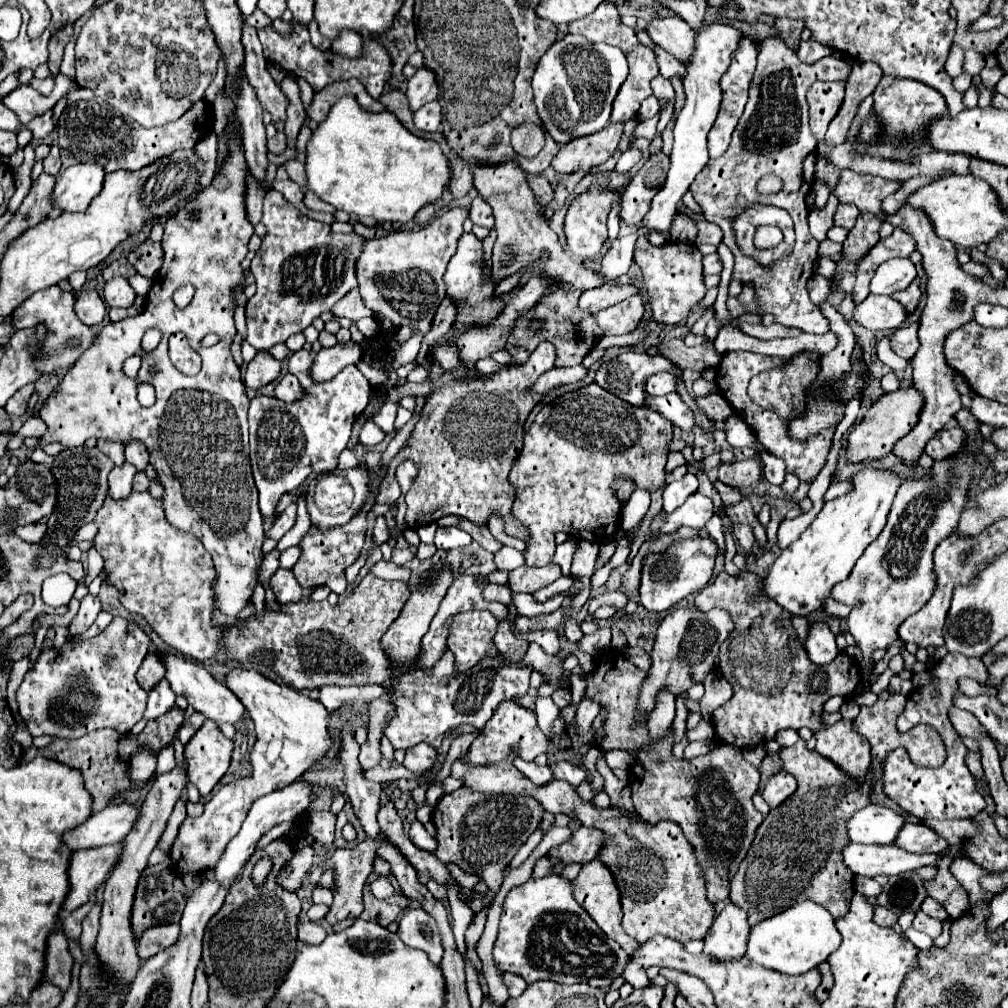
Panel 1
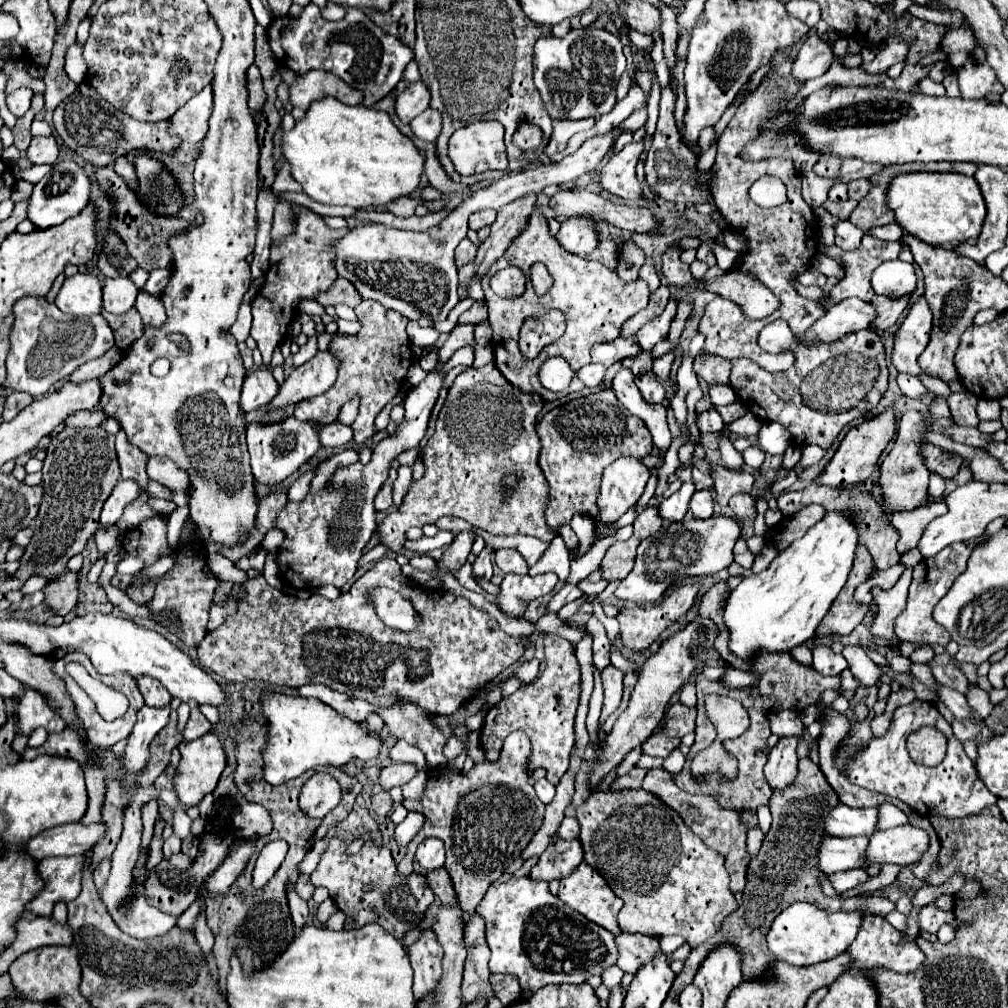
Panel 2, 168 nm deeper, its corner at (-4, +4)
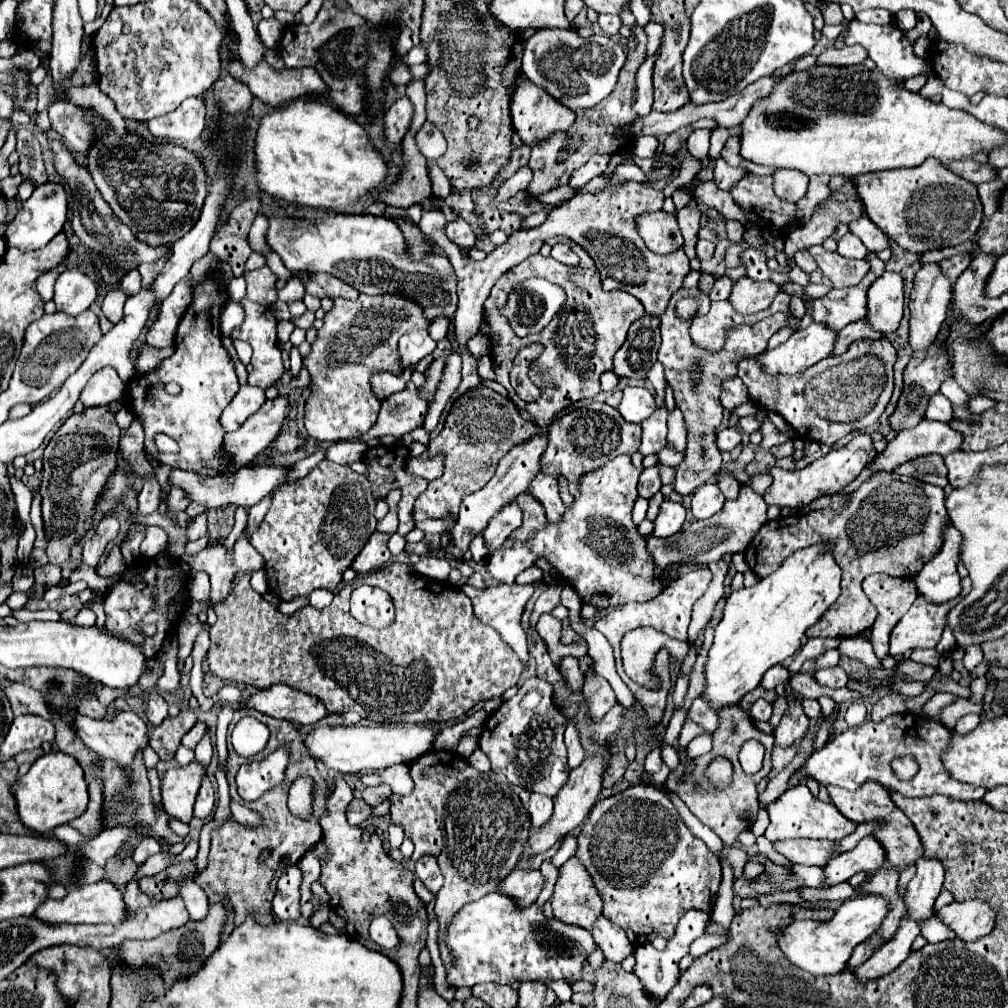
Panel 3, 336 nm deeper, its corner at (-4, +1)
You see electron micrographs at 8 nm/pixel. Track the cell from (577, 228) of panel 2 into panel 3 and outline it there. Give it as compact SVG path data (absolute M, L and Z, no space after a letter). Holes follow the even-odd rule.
M561 243L553 245L553 249L551 249L551 257L553 257L555 261L563 263L563 265L571 265L571 267L579 265L579 257L577 257L569 247L565 247L565 245L561 245Z

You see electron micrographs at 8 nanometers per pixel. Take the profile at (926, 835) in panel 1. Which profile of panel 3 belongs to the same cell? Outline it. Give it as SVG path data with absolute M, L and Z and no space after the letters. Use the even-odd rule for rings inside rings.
M869 835L869 837L863 837L855 849L831 859L823 867L825 885L831 887L837 883L843 883L859 871L875 873L877 869L881 869L885 865L887 865L887 859L885 859L885 851L881 847L881 843L873 835Z

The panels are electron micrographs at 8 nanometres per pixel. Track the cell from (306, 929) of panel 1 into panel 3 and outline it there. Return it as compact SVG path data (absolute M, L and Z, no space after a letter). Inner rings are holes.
M295 865L287 867L279 879L273 899L273 913L283 923L293 923L299 919L299 883L301 871Z

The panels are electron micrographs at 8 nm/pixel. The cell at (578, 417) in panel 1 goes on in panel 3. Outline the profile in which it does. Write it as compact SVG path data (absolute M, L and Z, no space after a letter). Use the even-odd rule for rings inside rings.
M593 401L583 405L581 409L575 409L573 413L567 413L559 419L555 419L549 427L549 445L541 457L541 471L551 473L553 477L557 477L559 473L567 477L569 481L569 493L573 497L577 497L577 481L581 479L583 473L587 471L595 471L597 467L603 467L605 463L609 463L609 459L615 459L621 453L633 455L635 451L639 451L639 443L641 443L641 427L635 423L627 423L625 419L621 419L619 411ZM587 451L587 457L591 457L591 461L583 461L583 455ZM549 467L549 471L547 471Z

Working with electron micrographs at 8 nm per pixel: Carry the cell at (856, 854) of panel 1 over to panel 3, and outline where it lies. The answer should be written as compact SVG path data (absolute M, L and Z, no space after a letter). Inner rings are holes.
M787 839L787 841L775 841L775 851L787 857L791 863L799 865L827 865L833 841L827 839Z

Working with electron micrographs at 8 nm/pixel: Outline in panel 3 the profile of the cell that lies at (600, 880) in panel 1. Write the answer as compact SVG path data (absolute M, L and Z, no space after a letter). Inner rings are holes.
M577 857L567 859L559 867L551 907L557 919L583 929L591 929L597 915L601 915L603 899L597 893L591 875L577 861Z

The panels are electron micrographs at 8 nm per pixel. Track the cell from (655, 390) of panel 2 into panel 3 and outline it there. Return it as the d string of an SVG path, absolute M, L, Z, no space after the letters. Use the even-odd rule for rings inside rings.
M627 387L623 389L623 399L617 405L621 417L629 423L641 423L655 411L655 397L645 387Z

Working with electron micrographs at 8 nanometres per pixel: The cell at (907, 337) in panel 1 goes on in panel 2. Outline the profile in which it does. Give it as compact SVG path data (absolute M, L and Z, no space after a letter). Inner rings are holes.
M921 296L913 308L909 310L907 318L895 332L891 362L899 372L907 372L917 376L921 368L917 366L917 356L925 350L931 332L931 310L927 300Z

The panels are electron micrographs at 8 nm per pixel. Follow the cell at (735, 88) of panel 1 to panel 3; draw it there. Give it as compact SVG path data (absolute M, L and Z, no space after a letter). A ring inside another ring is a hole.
M711 129L693 131L687 139L687 153L697 159L705 159L709 155L709 135L711 135Z

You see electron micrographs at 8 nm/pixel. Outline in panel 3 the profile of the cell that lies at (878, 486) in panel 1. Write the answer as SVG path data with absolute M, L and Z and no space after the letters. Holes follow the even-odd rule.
M815 545L793 553L775 573L753 587L733 591L725 601L723 619L715 627L713 645L705 661L703 699L711 709L737 705L753 691L765 671L787 661L805 643L805 629L833 605L841 591L841 569L829 547Z

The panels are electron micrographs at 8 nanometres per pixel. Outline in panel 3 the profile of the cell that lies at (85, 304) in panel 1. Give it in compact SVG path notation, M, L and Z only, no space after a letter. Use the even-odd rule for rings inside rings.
M65 269L55 281L55 305L57 311L67 315L79 315L89 309L97 297L97 285L77 269Z

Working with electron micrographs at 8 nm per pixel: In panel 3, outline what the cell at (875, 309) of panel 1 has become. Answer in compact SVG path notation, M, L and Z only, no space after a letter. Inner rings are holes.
M811 323L807 329L795 331L787 343L767 349L755 357L761 371L769 375L795 375L827 357L833 349L837 333L825 325Z

